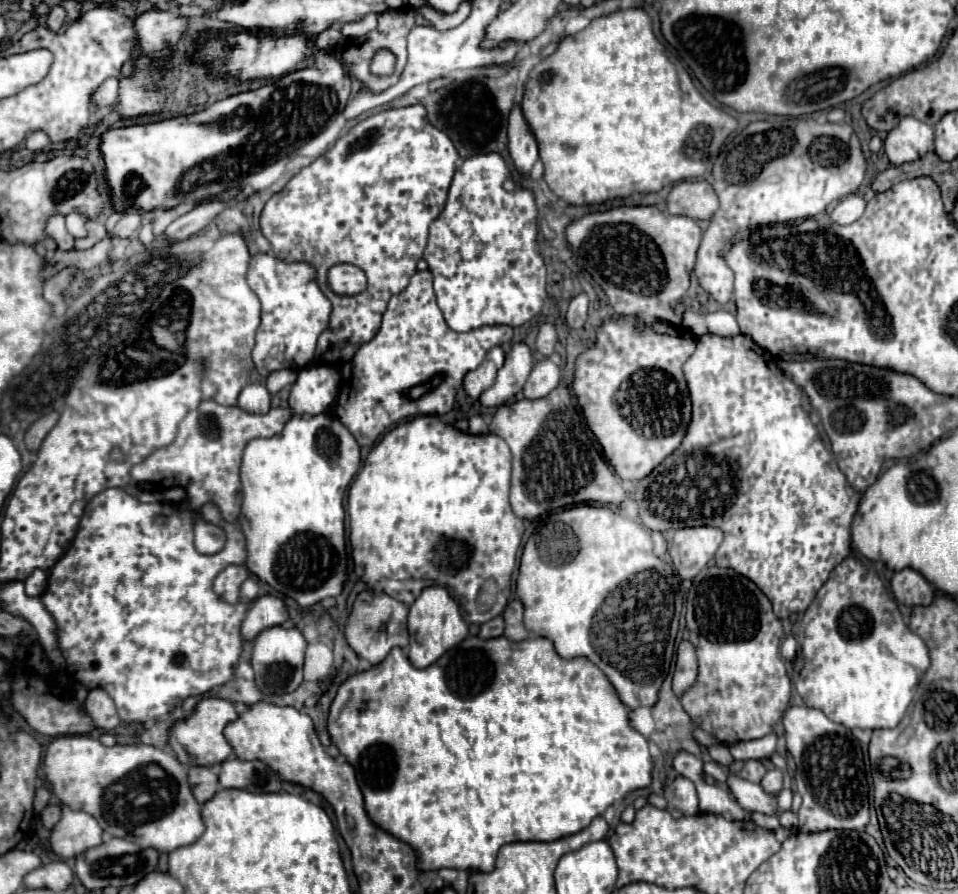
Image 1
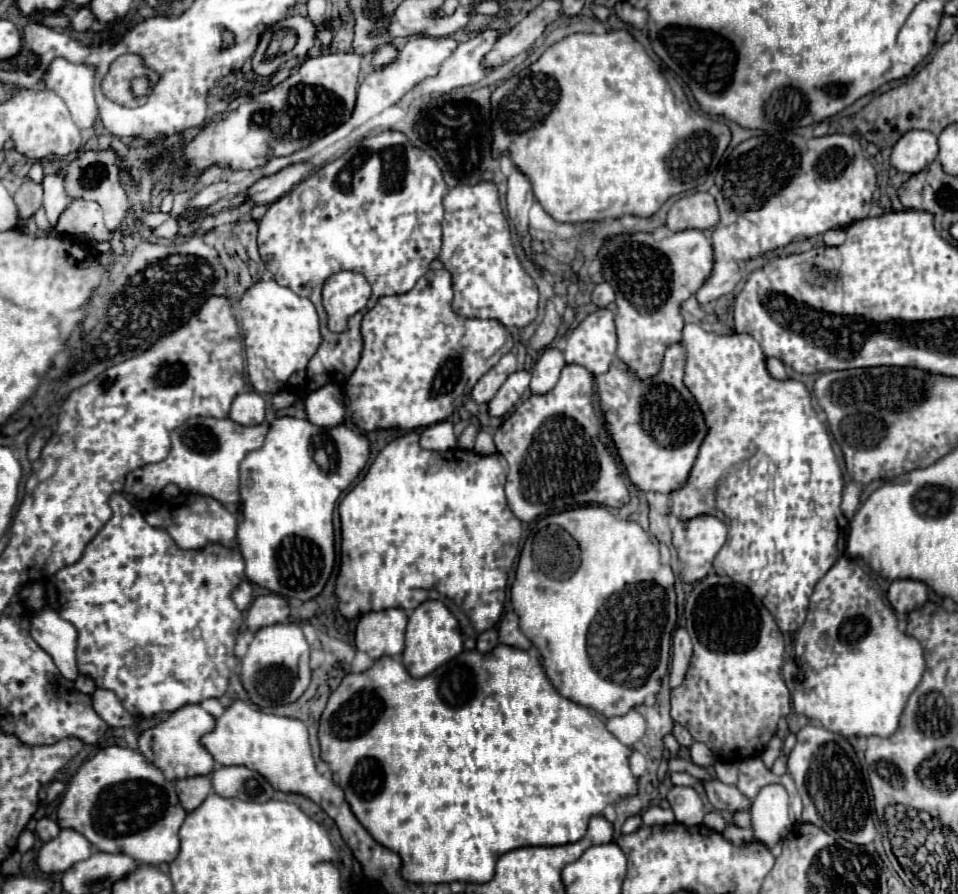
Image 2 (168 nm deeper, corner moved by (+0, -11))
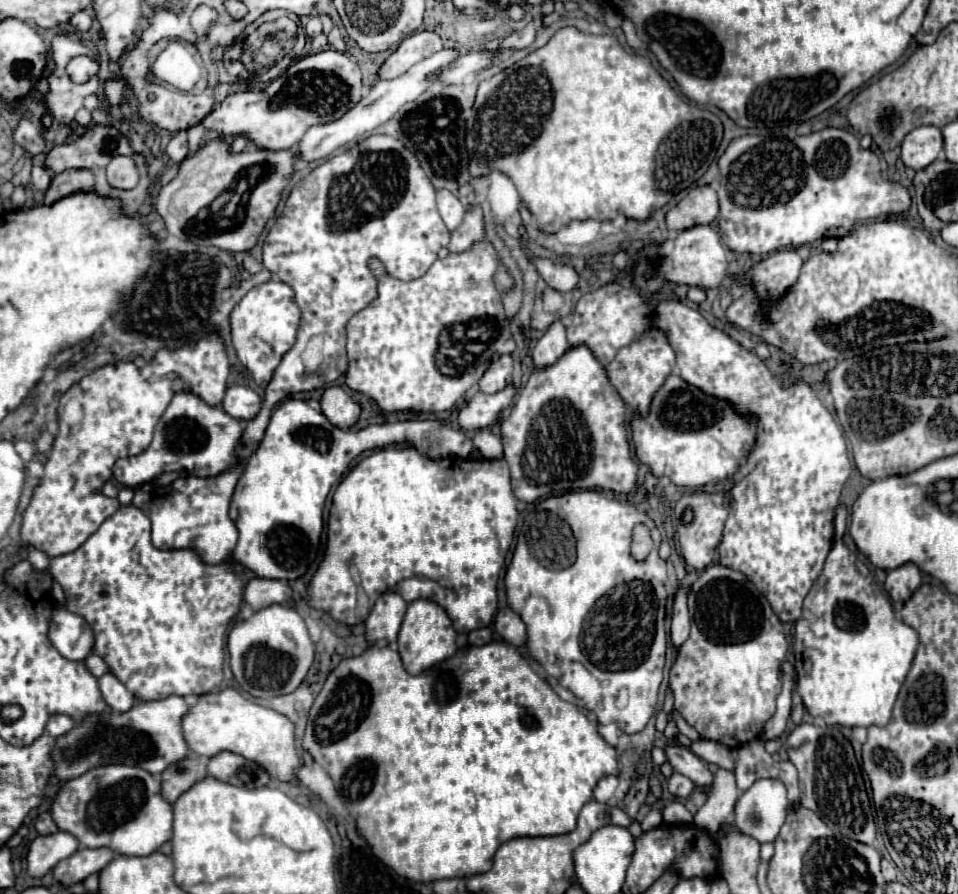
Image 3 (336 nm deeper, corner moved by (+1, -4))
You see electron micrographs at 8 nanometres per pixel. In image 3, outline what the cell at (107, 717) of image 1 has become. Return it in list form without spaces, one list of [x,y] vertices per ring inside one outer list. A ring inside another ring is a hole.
[[[105,673],[99,679],[99,685],[101,685],[101,693],[103,693],[103,697],[111,709],[125,711],[125,709],[133,707],[133,703],[135,703],[133,693],[127,691],[127,687],[113,673]]]

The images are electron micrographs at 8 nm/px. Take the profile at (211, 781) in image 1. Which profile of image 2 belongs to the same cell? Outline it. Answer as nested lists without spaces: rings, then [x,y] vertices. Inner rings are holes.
[[[194,776],[186,780],[178,780],[176,788],[178,788],[182,808],[186,808],[186,812],[192,812],[212,792],[212,780],[210,776]]]

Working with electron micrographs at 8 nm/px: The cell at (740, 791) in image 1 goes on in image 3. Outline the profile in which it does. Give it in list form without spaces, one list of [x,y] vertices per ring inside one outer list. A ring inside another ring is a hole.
[[[665,745],[665,757],[673,771],[689,777],[695,785],[711,785],[713,773],[707,769],[707,763],[693,755],[683,745]]]

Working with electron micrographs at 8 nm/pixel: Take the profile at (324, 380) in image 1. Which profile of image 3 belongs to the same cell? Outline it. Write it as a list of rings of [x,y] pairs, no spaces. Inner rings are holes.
[[[327,387],[321,397],[321,409],[339,429],[353,427],[361,415],[361,403],[353,401],[343,387]]]

